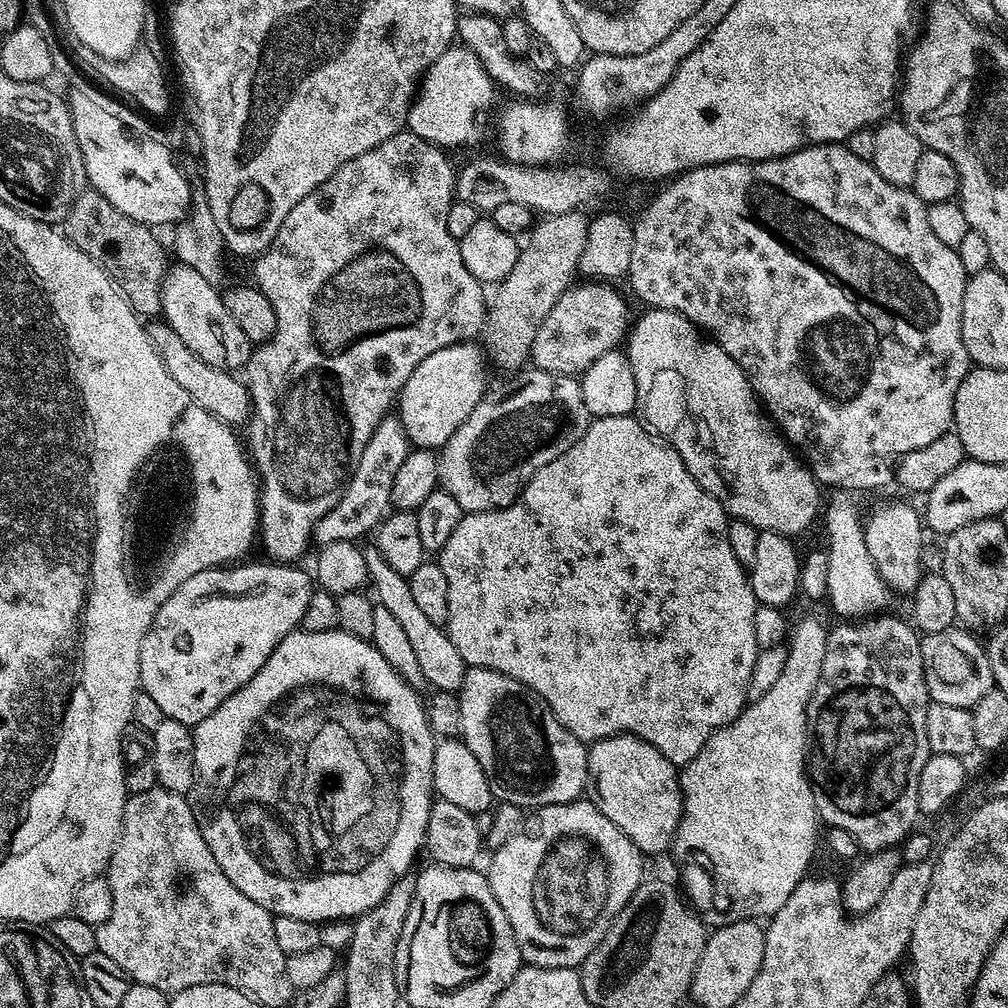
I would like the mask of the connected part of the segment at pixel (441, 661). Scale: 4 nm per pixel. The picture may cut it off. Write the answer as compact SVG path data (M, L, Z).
M368 546L363 551L368 580L370 587L373 588L371 591L378 601L379 607L390 610L390 614L394 614L394 618L398 618L403 632L410 637L410 642L414 645L414 654L418 657L418 666L424 675L425 685L433 684L431 687L437 692L459 693L464 675L468 673L469 667L465 664L462 654L458 654L454 642L450 642L447 631L441 625L430 622L430 617L416 605L407 576L398 574L398 570L391 568L390 562L386 562L386 558L382 558L382 554L376 547Z

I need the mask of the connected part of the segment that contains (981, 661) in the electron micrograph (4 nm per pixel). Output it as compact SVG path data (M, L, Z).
M960 626L938 630L938 634L920 636L922 666L931 702L943 702L946 706L962 706L973 709L987 692L993 691L992 671L988 661L988 649L975 640L971 631Z

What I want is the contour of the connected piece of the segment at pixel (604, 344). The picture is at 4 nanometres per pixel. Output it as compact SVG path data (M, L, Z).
M604 282L580 283L584 284L573 283L558 298L551 307L550 314L547 314L545 321L542 322L534 336L530 360L541 372L549 372L555 376L579 377L590 366L594 366L594 362L598 362L598 358L602 358L602 354L617 351L629 331L628 308L624 305L623 298L612 289L615 287Z

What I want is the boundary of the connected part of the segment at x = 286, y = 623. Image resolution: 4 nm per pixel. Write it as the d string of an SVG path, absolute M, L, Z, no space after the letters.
M288 562L244 563L202 570L194 578L186 578L162 602L162 610L158 610L154 622L148 625L140 651L140 688L158 702L162 714L169 720L195 726L210 718L226 698L262 670L278 642L301 627L314 591L313 577Z

